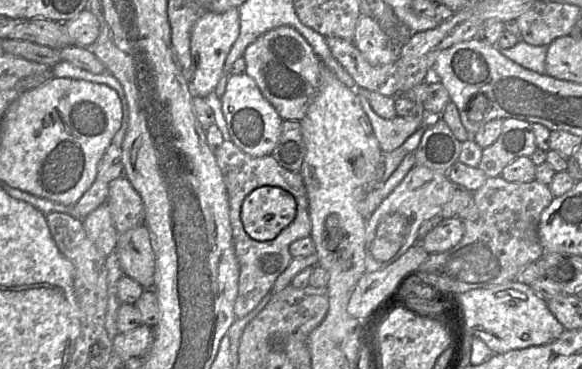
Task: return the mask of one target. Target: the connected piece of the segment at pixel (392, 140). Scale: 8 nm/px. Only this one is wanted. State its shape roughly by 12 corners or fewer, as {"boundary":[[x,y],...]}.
{"boundary":[[356,92],[383,153],[400,147],[423,118],[385,119]]}

